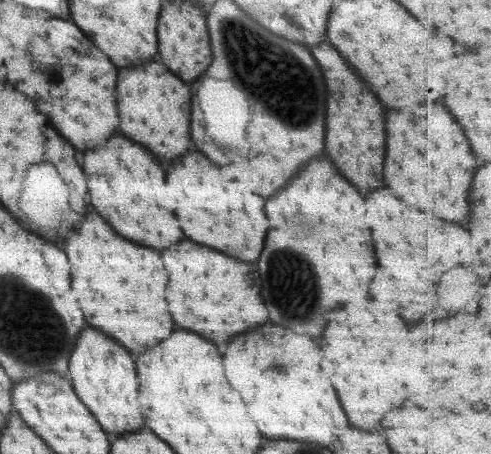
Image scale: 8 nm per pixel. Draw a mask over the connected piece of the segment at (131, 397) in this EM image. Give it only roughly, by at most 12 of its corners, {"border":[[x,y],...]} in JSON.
{"border":[[84,329],[68,361],[76,397],[110,435],[144,425],[132,357]]}

